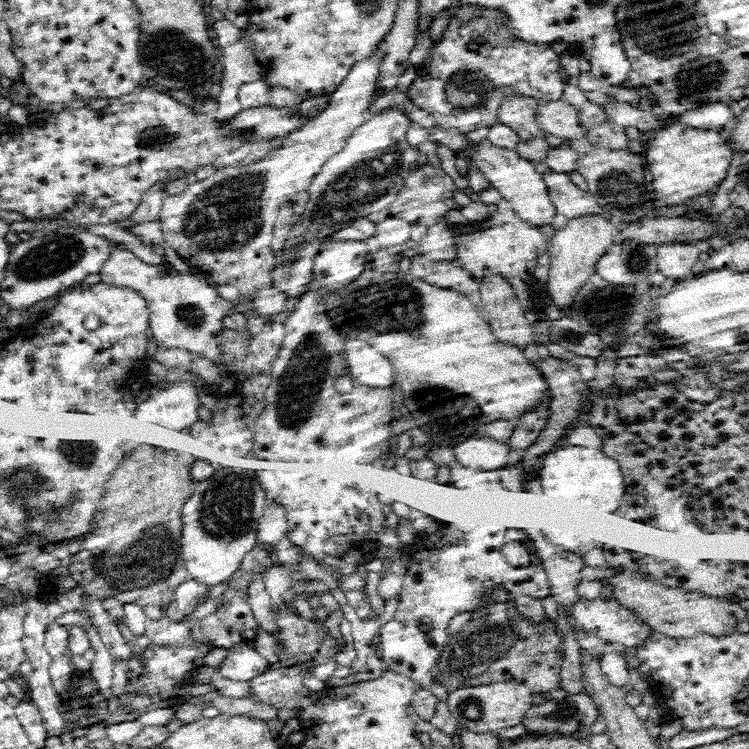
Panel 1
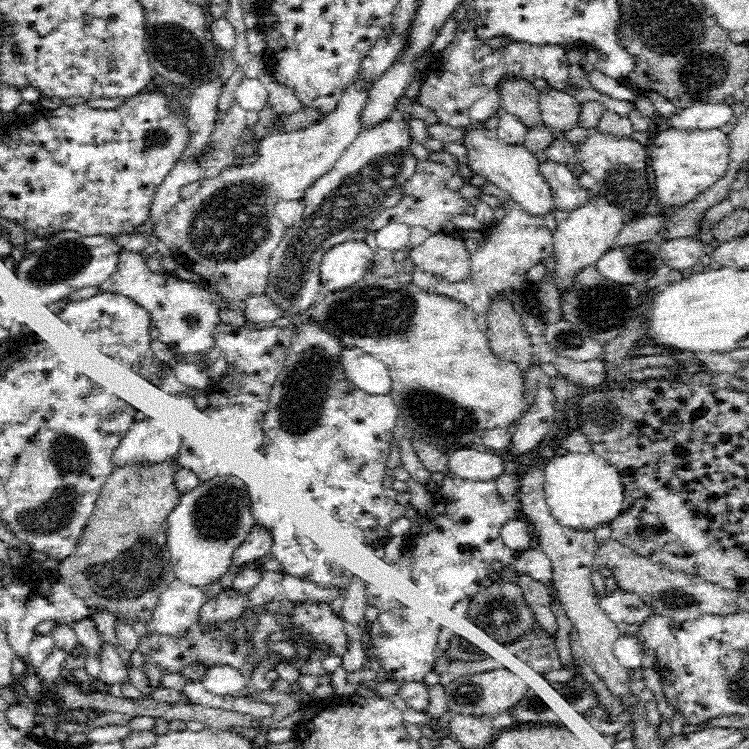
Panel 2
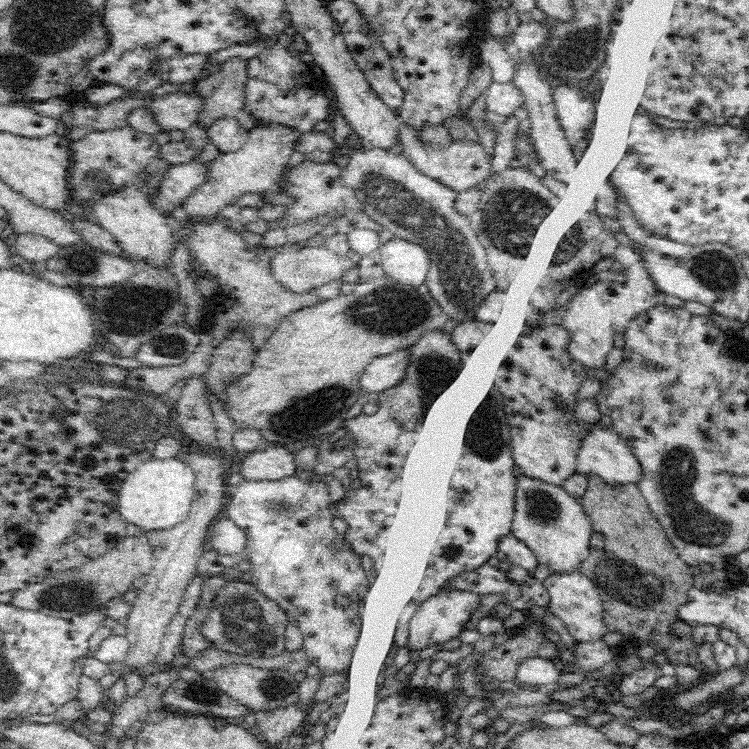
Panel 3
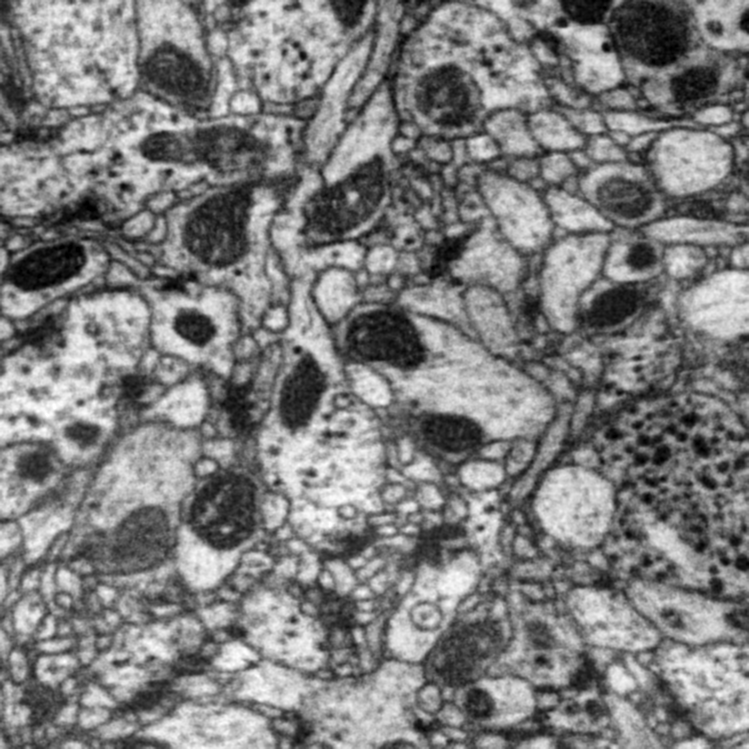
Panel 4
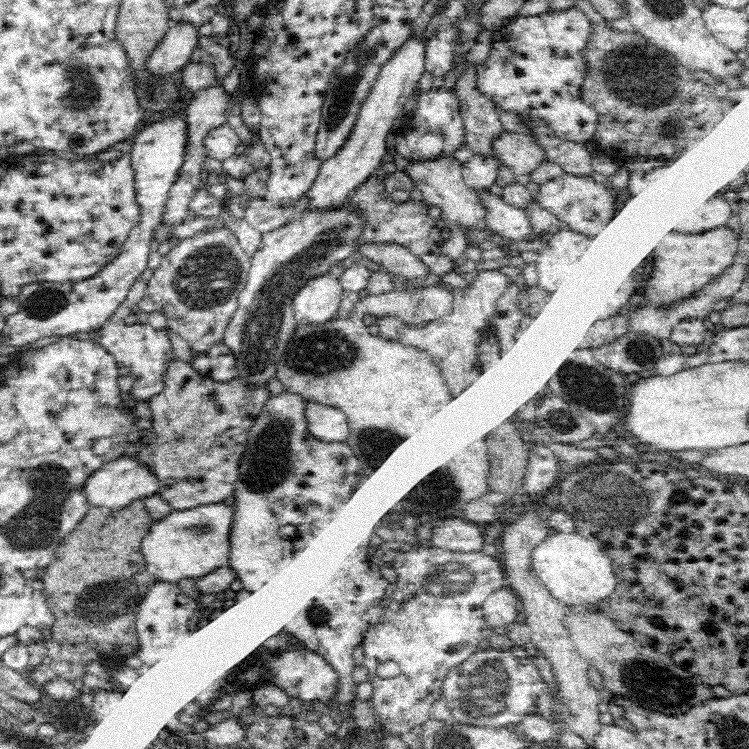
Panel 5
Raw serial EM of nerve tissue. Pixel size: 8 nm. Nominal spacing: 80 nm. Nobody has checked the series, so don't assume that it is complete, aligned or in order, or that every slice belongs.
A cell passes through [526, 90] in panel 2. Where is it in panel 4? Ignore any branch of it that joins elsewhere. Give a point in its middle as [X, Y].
[508, 127]

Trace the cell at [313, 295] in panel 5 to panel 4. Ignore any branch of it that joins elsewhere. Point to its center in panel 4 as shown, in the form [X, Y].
[335, 292]

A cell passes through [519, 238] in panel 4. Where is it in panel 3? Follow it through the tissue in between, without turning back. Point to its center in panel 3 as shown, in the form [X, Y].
[255, 169]

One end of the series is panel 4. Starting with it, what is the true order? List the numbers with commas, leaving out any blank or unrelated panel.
4, 1, 2, 3, 5

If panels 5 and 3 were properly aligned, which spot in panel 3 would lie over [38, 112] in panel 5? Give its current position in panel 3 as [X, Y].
[736, 84]

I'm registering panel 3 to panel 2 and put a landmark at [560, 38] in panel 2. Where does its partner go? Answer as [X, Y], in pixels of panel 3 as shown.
[168, 43]

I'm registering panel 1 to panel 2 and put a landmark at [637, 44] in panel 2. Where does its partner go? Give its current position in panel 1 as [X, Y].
[630, 48]

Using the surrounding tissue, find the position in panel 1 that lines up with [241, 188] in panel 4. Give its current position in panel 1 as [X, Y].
[248, 173]

